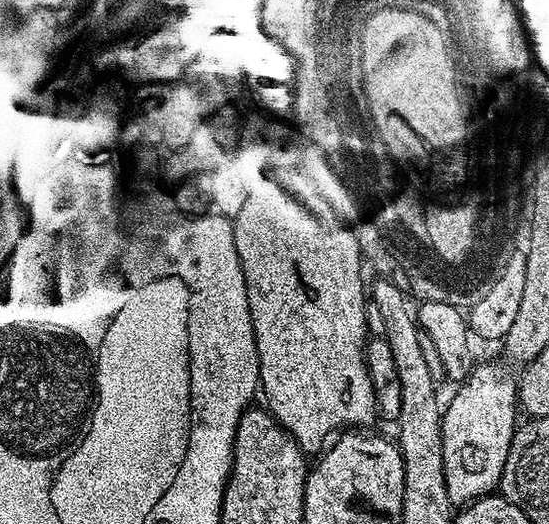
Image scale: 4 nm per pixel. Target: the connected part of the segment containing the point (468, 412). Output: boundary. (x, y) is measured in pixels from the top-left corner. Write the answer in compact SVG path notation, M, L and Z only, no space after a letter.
M476 362L469 377L458 384L451 404L446 404L441 415L443 428L443 468L445 469L445 489L453 505L466 505L474 499L490 495L498 488L499 478L509 457L509 445L515 436L517 418L517 379L510 375L499 363Z

